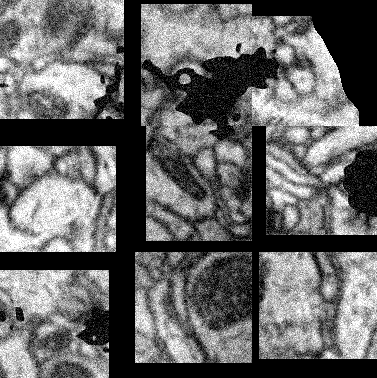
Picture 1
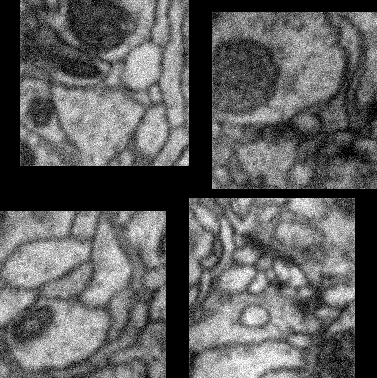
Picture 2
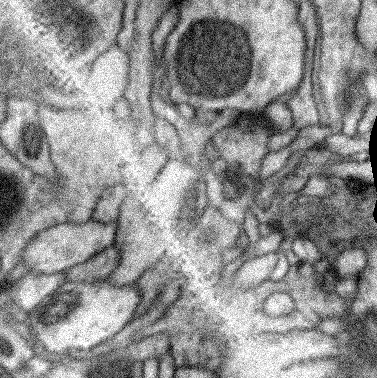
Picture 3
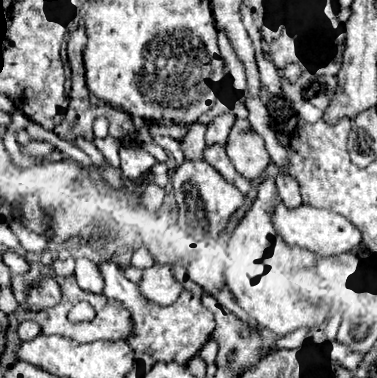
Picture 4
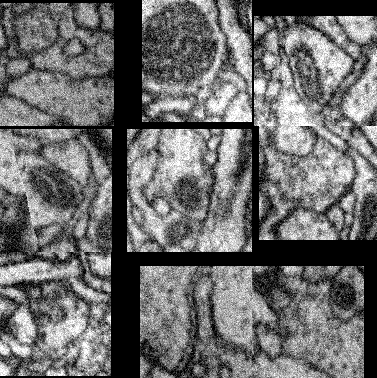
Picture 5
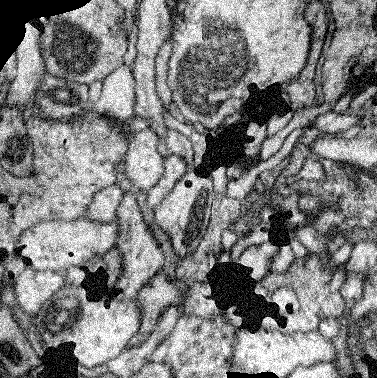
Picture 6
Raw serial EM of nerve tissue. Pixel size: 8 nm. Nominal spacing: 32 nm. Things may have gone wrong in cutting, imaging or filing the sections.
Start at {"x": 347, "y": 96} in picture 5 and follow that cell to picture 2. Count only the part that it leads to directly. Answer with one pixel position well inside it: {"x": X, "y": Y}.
{"x": 110, "y": 272}

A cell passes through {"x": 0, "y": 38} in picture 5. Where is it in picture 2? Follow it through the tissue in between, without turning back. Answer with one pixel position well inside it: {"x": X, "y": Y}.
{"x": 325, "y": 312}

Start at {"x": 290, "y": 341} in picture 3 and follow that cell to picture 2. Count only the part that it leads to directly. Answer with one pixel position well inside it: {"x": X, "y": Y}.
{"x": 215, "y": 375}

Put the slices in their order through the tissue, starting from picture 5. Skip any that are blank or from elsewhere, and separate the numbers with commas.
5, 4, 1, 6, 3, 2

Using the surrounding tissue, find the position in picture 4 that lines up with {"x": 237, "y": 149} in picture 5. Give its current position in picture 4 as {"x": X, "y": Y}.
{"x": 369, "y": 7}

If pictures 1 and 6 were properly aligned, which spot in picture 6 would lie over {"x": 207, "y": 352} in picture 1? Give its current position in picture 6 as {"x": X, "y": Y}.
{"x": 175, "y": 25}

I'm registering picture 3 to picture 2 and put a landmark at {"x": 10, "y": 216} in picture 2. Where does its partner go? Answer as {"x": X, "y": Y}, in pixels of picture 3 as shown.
{"x": 30, "y": 202}

